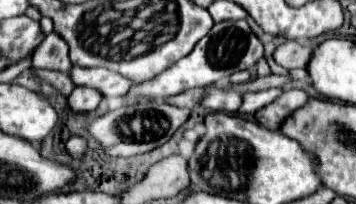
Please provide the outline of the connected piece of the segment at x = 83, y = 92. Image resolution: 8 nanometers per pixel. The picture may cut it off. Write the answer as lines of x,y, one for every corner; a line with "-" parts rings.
74,88
68,96
68,108
76,114
94,112
100,104
100,92
94,88

